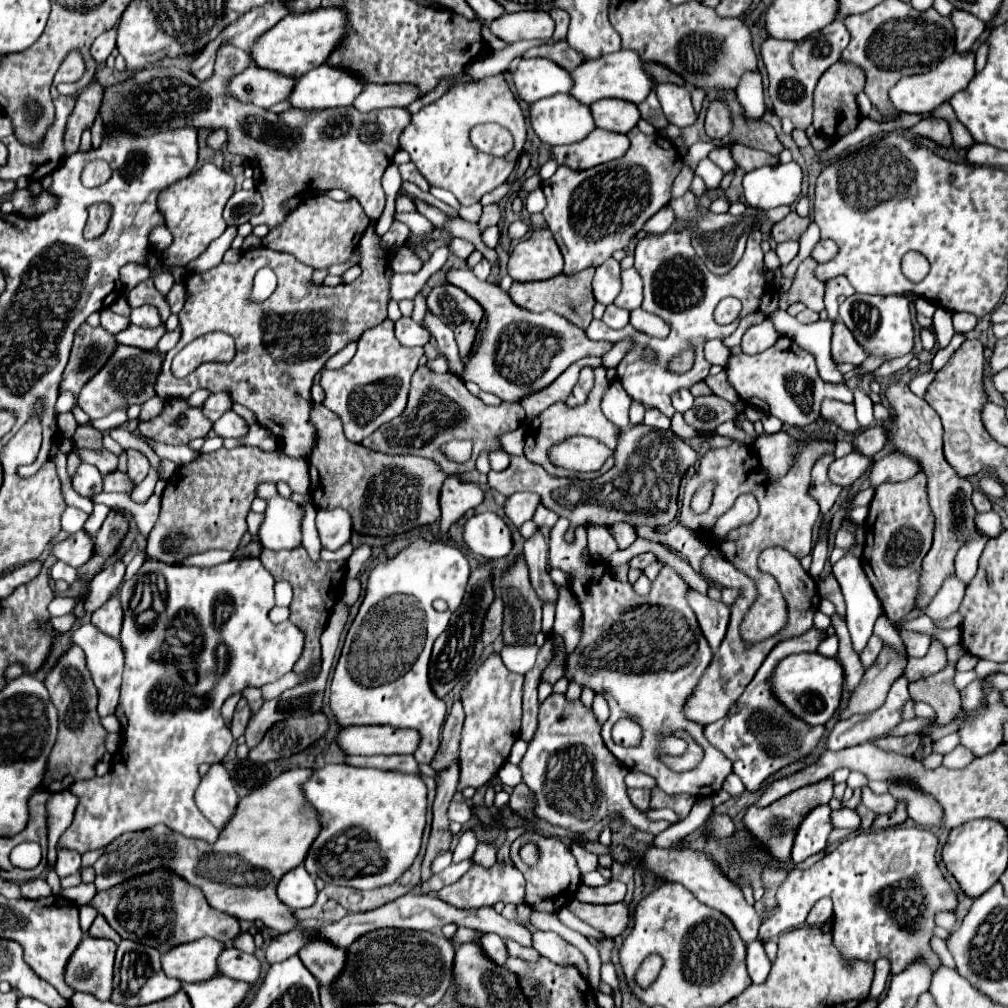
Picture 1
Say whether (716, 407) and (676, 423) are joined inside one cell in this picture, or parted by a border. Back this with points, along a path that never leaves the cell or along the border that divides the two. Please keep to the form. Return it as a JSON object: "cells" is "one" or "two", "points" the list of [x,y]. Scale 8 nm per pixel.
{"cells":"two","points":[[683,415],[683,418],[687,421],[687,424],[690,424],[693,428],[695,428],[695,430],[698,430],[700,433]]}

